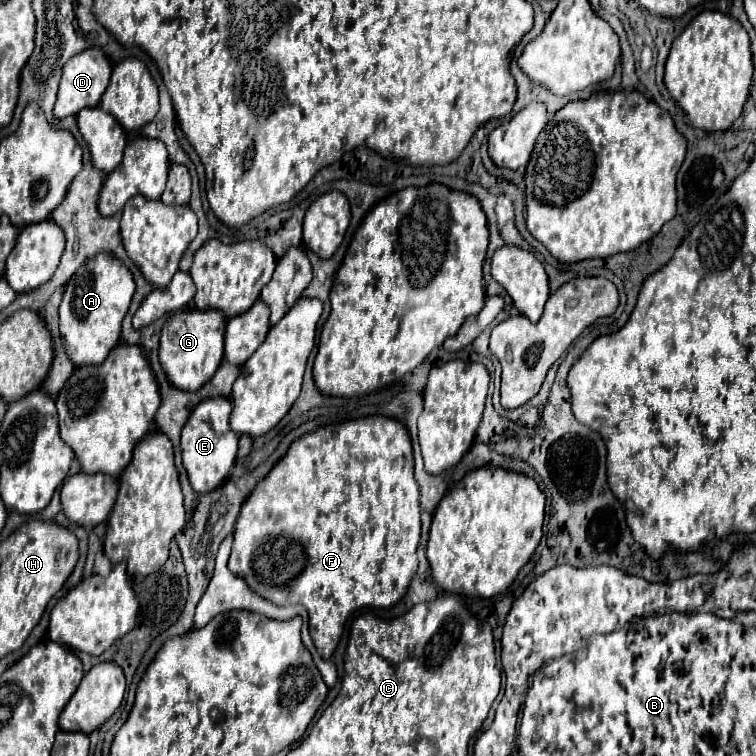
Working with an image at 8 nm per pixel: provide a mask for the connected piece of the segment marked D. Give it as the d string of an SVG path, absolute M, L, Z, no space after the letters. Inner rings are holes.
M90 47L90 51L82 51L82 55L74 55L74 59L70 59L70 63L66 63L66 67L62 69L60 89L54 105L54 117L62 119L68 115L76 115L84 107L96 107L100 103L104 89L108 87L110 73L112 73L112 65L100 47Z

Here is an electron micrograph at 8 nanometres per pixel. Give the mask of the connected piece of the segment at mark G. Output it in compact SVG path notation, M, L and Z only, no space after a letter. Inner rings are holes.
M184 309L170 317L160 337L160 363L174 387L182 391L196 391L210 381L224 359L224 329L226 317L220 311Z

